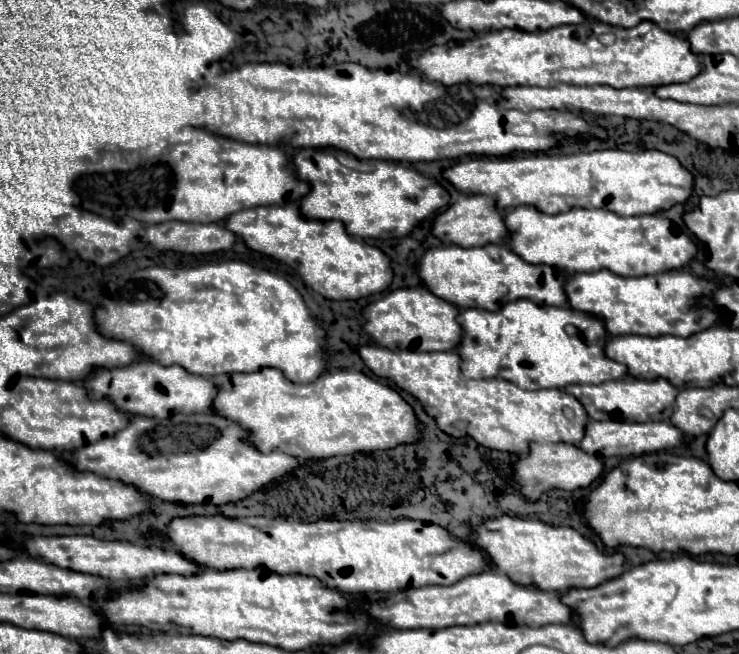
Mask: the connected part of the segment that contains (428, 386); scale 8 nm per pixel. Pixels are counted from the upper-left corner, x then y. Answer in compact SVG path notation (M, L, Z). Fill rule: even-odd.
M378 345L360 347L360 357L372 369L374 375L392 379L398 387L412 393L424 409L438 421L438 427L452 437L472 437L480 445L496 451L506 451L514 455L530 453L530 443L574 443L578 445L584 439L584 429L590 421L586 409L576 397L564 389L540 389L524 391L506 379L464 379L460 373L460 355L456 351L444 353L416 353L416 351L390 351ZM568 405L574 409L576 419L566 419L562 407Z

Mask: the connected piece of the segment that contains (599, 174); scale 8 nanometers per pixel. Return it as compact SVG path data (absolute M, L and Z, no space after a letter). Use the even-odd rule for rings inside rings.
M604 149L570 155L541 154L500 159L470 157L446 169L444 177L462 193L484 193L496 201L512 201L512 205L498 205L500 209L536 205L544 213L562 213L572 207L602 207L618 215L652 215L678 203L686 203L694 193L694 175L684 169L676 157L656 149L638 153Z

